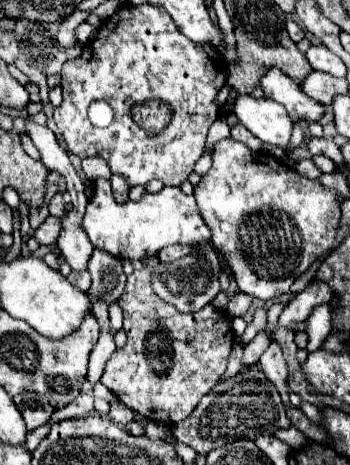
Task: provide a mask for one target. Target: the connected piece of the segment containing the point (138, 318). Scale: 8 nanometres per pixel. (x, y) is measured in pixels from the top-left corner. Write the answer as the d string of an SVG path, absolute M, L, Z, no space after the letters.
M156 257L144 259L146 267L140 271L134 271L128 275L126 289L120 297L120 307L124 311L124 329L128 335L128 341L122 349L116 349L112 357L108 359L104 373L102 373L102 383L132 411L136 411L140 417L148 421L162 421L166 425L180 423L184 421L192 409L200 403L200 397L212 389L212 385L218 383L220 375L226 371L228 357L232 351L232 321L226 313L216 311L212 305L206 305L198 313L180 313L166 301L162 301L156 293L152 293L152 269L160 261Z

